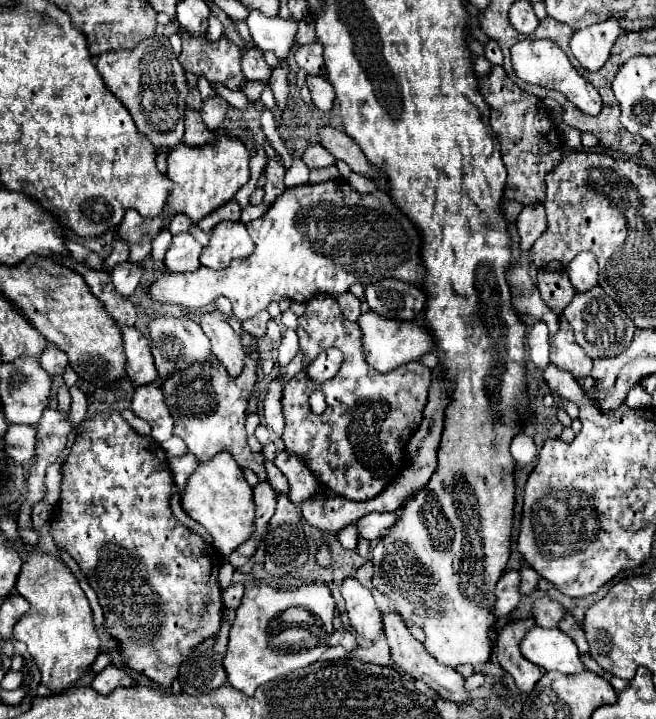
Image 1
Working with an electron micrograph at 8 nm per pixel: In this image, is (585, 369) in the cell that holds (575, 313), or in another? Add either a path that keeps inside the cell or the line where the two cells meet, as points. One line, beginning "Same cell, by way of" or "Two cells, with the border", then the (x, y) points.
Two cells, with the border (562, 316), (564, 316), (564, 318), (567, 319), (567, 321), (571, 324), (575, 341), (583, 348), (583, 351), (585, 351), (585, 353), (593, 360)

